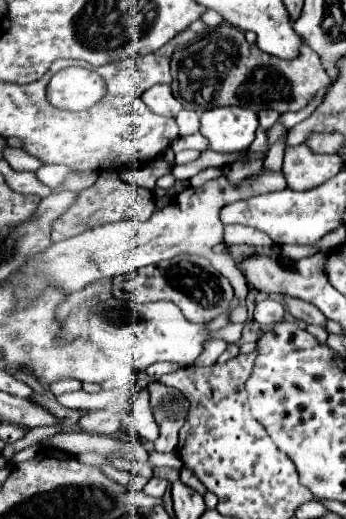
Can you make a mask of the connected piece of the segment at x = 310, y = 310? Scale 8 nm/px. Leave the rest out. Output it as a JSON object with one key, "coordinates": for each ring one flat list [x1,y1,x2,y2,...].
{"coordinates":[[286,299,288,303,288,309,290,313,298,319,298,321,306,321,308,325,322,325,326,327,328,319,310,303,304,303,304,301,298,301,298,299]]}

